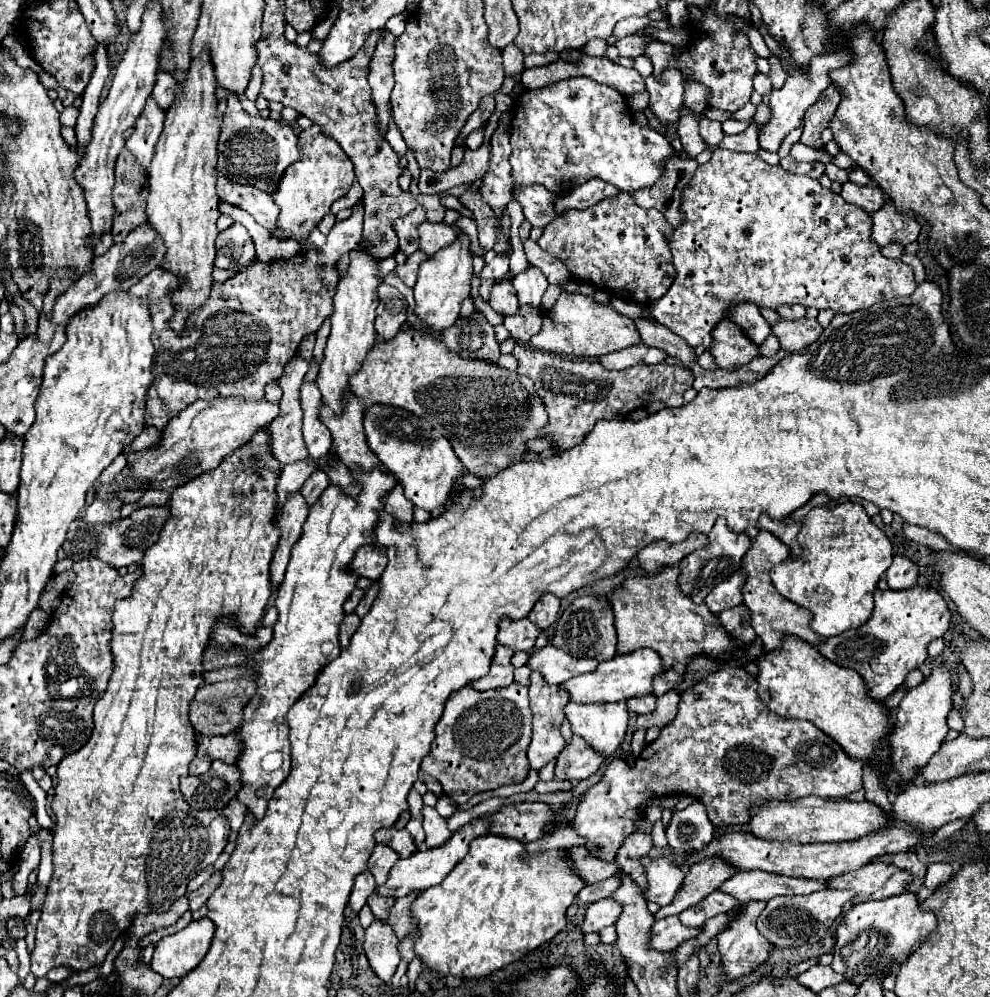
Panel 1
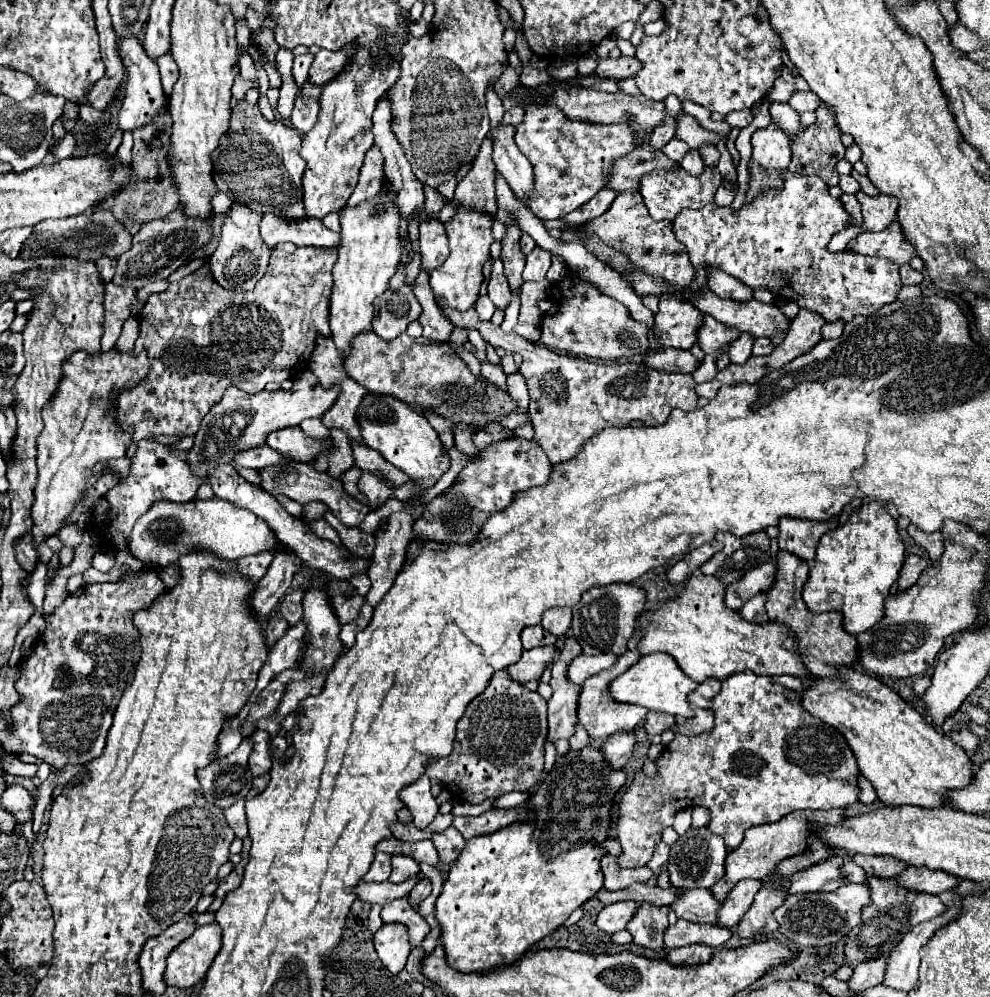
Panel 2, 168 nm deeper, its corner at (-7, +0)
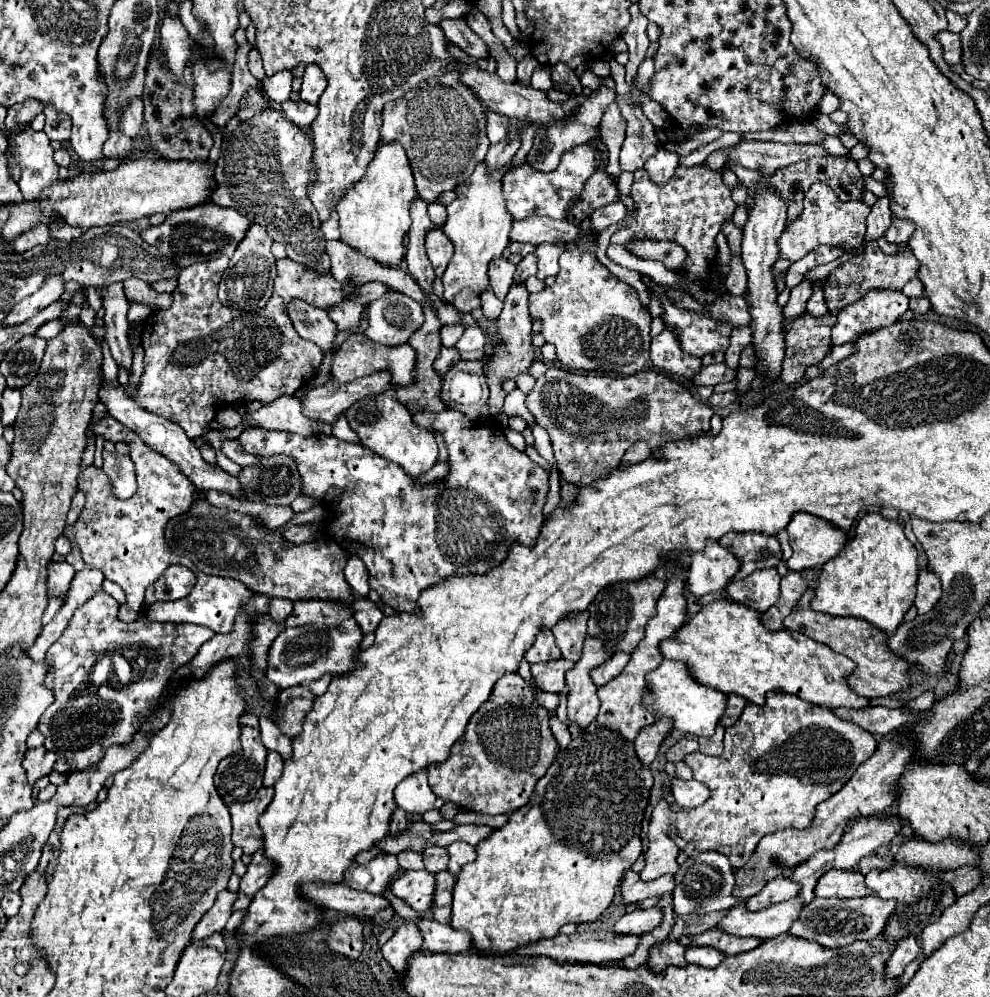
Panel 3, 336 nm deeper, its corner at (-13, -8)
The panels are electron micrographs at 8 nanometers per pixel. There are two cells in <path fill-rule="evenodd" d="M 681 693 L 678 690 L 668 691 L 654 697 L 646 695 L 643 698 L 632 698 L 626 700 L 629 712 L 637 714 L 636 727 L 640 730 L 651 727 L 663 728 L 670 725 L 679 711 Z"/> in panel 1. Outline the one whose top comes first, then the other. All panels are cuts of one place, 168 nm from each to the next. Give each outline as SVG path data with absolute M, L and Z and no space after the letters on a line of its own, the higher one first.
M678 690L668 691L656 698L655 712L648 715L638 715L636 727L640 730L650 729L651 727L663 728L670 725L679 711L681 693Z
M646 695L643 698L632 698L626 700L626 705L629 712L636 713L638 715L648 715L651 712L655 712L656 697L654 695Z

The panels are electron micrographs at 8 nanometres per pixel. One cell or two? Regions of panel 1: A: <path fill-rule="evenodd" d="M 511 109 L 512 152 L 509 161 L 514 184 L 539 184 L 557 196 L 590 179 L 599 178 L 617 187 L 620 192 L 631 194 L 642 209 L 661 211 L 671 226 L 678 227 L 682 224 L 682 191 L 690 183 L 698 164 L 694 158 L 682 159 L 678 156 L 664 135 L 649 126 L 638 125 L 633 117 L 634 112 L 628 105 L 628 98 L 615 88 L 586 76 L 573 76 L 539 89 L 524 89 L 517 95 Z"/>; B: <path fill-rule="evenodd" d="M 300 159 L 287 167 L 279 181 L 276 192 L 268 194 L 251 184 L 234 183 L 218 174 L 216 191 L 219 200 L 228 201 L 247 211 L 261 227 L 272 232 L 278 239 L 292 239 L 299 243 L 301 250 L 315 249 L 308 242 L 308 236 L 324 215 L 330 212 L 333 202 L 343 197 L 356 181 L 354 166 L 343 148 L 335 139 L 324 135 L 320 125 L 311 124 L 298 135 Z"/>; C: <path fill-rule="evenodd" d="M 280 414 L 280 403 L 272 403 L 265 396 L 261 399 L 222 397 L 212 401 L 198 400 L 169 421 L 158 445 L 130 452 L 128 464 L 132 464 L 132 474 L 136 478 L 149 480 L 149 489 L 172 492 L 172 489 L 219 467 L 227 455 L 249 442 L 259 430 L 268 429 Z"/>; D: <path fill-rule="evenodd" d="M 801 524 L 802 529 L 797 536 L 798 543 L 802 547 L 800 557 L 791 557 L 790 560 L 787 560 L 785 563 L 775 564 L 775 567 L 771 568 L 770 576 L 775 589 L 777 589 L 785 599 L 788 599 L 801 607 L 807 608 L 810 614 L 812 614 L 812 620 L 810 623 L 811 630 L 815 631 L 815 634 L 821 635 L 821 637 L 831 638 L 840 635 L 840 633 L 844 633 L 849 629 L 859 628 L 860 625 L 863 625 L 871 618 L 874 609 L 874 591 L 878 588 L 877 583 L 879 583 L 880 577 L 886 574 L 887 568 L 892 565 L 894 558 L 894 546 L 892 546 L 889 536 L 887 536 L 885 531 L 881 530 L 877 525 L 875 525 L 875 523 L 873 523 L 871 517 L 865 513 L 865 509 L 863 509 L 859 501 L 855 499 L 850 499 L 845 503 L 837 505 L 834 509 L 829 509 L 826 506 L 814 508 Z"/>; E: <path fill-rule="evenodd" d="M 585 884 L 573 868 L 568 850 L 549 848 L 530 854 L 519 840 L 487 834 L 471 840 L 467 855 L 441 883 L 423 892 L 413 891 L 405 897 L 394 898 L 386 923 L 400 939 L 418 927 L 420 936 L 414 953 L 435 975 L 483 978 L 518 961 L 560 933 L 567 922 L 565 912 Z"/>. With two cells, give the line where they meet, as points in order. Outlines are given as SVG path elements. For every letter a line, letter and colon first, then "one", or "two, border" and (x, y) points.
A: two, border (677, 156), (674, 155), (663, 166), (661, 176), (651, 186), (644, 186), (631, 194)
B: two, border (270, 194), (270, 198), (278, 206), (279, 210), (276, 223), (277, 228), (272, 232)
C: one
D: one
E: two, border (420, 892), (411, 903), (411, 917), (417, 926)

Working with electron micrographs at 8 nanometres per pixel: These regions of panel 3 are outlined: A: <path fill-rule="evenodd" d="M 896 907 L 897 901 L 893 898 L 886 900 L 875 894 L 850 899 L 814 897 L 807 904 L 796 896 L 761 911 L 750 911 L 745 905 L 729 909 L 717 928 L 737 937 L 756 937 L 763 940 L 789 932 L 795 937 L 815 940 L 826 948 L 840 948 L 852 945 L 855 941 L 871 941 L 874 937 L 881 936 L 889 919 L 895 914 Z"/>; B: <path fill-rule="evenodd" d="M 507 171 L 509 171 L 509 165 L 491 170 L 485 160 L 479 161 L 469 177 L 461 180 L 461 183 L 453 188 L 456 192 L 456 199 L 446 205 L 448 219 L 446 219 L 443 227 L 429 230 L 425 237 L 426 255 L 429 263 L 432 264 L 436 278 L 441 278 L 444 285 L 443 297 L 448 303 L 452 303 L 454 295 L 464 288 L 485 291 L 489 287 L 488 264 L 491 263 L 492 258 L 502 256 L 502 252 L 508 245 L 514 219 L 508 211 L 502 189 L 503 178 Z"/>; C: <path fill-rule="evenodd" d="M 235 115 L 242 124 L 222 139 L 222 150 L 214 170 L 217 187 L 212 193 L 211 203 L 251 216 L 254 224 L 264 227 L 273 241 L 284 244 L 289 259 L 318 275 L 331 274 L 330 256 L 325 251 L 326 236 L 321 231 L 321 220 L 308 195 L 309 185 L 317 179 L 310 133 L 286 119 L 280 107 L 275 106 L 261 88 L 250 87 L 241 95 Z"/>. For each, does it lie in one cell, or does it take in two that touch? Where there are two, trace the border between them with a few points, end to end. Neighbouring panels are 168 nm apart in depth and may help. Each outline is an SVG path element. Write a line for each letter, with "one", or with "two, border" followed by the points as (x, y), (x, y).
A: two, border (805, 904), (791, 925), (790, 931)
B: two, border (440, 230), (452, 243), (454, 249), (441, 278)
C: two, border (274, 106), (258, 111), (242, 122)

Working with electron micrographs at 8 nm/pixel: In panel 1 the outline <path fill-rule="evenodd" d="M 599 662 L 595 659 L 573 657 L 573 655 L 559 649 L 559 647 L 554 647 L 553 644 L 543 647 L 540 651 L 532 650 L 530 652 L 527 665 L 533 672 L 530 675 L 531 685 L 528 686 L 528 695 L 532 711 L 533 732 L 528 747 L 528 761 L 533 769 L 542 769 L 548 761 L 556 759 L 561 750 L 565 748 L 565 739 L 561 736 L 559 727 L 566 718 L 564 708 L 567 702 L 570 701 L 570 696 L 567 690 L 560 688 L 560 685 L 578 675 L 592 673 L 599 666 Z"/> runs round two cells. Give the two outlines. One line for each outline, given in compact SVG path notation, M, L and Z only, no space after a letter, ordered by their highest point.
M551 644L540 651L532 650L527 665L531 670L540 670L549 685L560 686L578 675L592 673L599 662L595 659L573 657Z
M533 670L530 675L531 685L528 686L528 695L530 697L530 708L532 711L532 740L528 747L528 761L530 767L540 770L548 761L552 761L559 756L561 750L565 748L565 739L561 736L559 727L565 717L564 708L570 696L567 690L563 690L558 685L549 685L540 670Z

